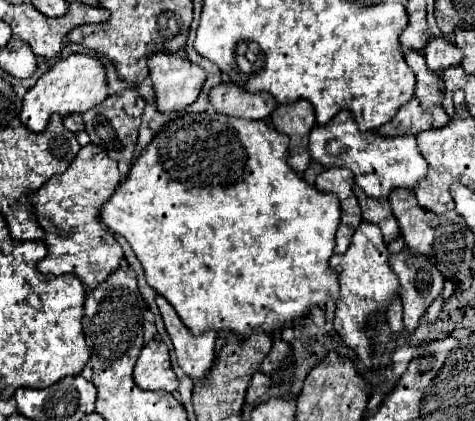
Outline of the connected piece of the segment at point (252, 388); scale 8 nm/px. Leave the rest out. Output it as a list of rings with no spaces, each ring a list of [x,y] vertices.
[[[255,372],[247,388],[247,402],[257,402],[259,398],[265,398],[269,388],[271,388],[271,378],[261,372]]]

